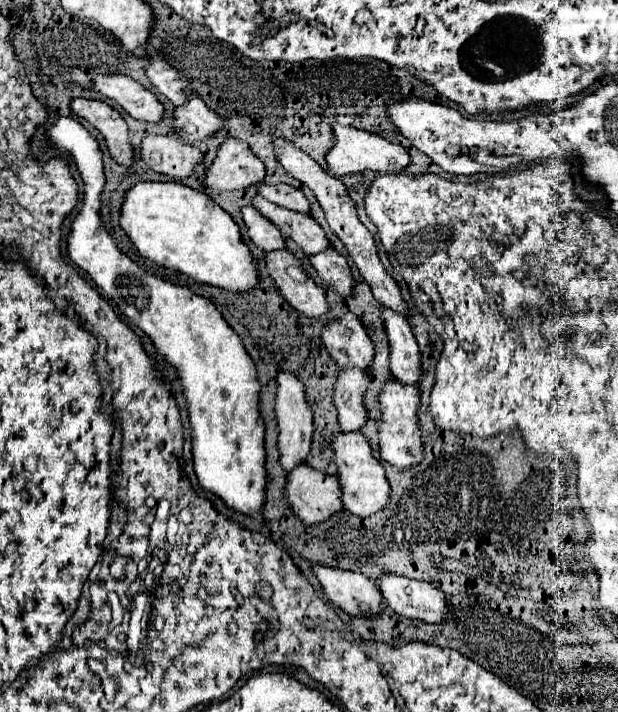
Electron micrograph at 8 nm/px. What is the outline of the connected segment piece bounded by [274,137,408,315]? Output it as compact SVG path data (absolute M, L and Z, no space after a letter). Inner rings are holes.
M274 137L274 153L276 153L278 163L284 167L284 171L290 177L298 179L300 183L304 183L306 187L310 187L314 191L320 207L326 213L326 221L328 221L330 229L338 235L338 239L348 249L350 257L354 259L354 263L356 263L356 267L358 267L358 271L362 275L362 279L370 285L374 297L382 305L386 305L386 307L390 307L390 309L394 309L398 313L406 315L408 309L406 309L406 303L404 303L404 299L400 295L400 289L398 289L396 281L384 271L384 267L382 267L382 263L378 259L378 253L376 253L376 243L374 243L370 231L360 223L360 219L356 215L356 207L354 207L354 203L352 203L352 199L350 199L348 191L346 191L346 185L338 177L332 177L328 171L324 171L308 153L304 153L302 149L298 149L292 141L286 141L282 137Z

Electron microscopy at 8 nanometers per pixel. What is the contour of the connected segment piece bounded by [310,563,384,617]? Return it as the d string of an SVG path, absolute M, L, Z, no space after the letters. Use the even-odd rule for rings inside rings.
M310 563L310 569L326 591L330 603L340 607L342 611L356 617L376 615L382 611L384 599L376 583L370 581L366 575L318 563Z

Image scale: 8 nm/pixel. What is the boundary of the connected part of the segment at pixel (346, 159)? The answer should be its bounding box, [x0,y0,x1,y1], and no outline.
[326,123,410,175]

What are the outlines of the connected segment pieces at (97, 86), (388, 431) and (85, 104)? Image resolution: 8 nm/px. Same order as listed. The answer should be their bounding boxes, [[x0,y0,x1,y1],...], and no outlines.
[[92,73,164,123],[378,377,422,467],[70,97,132,165]]

